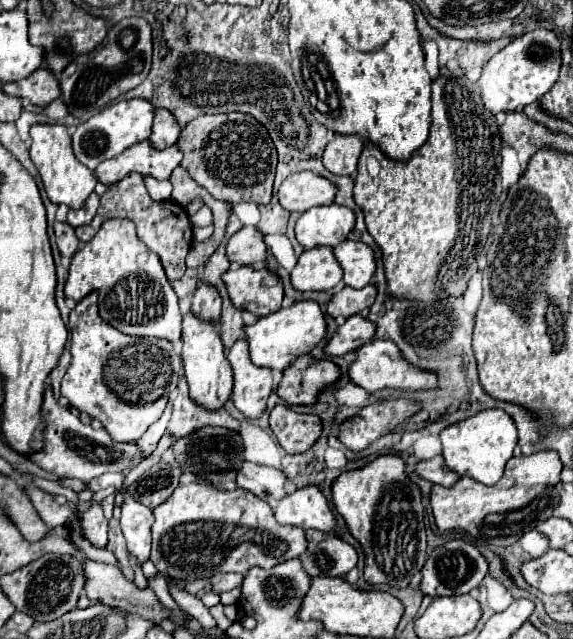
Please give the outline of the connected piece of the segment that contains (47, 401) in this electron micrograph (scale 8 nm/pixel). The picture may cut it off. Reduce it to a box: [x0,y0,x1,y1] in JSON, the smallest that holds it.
[30,389,140,483]

